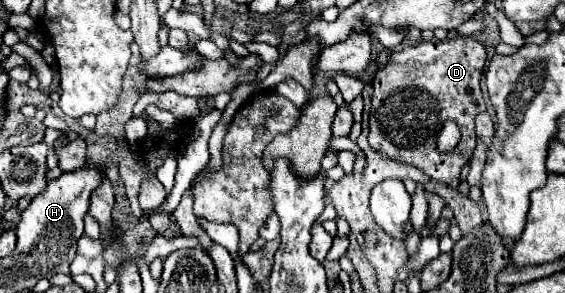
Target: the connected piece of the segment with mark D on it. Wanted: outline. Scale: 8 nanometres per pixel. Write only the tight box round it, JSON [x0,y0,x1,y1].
[369,36,487,188]

